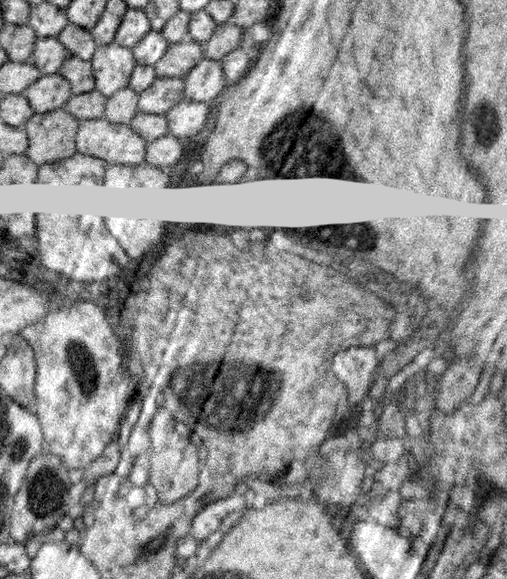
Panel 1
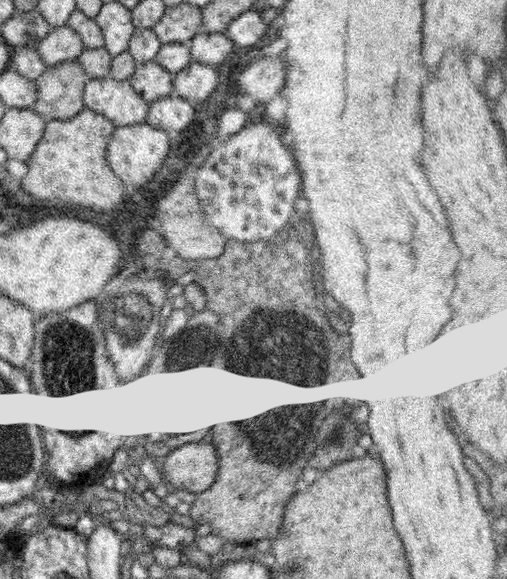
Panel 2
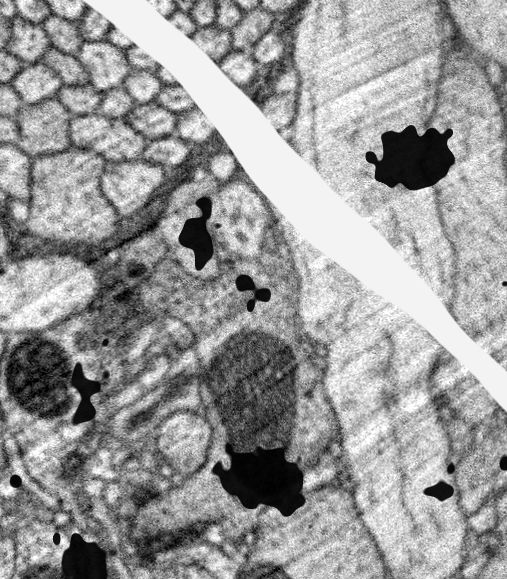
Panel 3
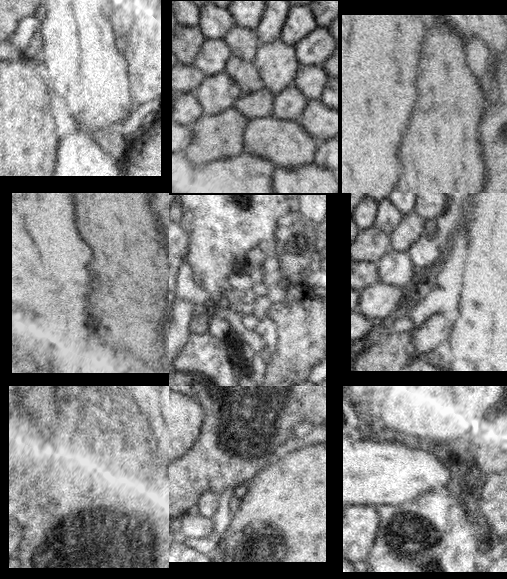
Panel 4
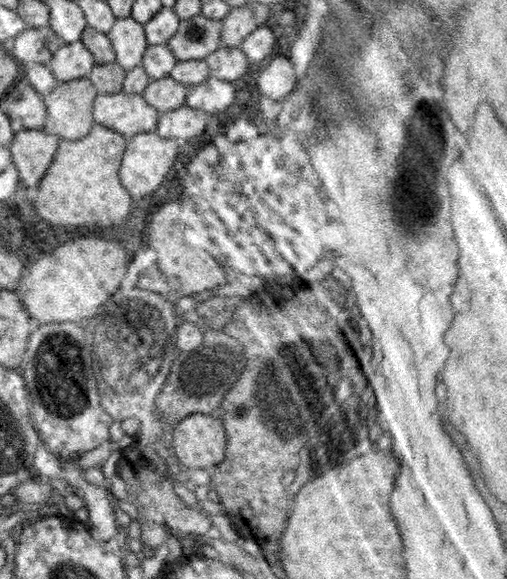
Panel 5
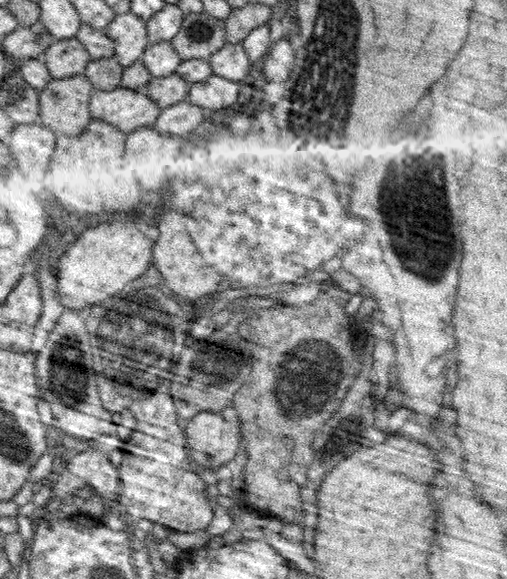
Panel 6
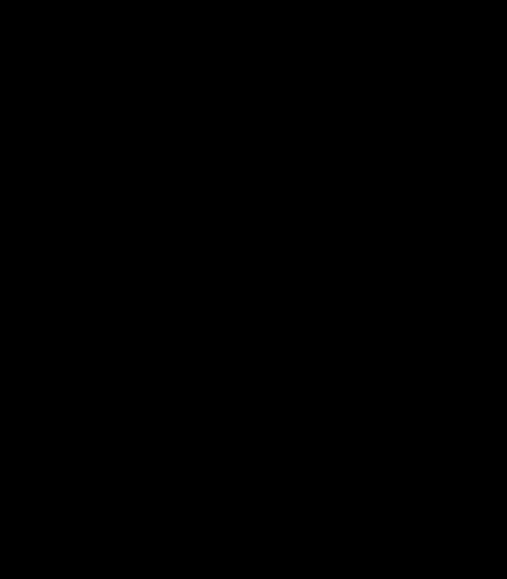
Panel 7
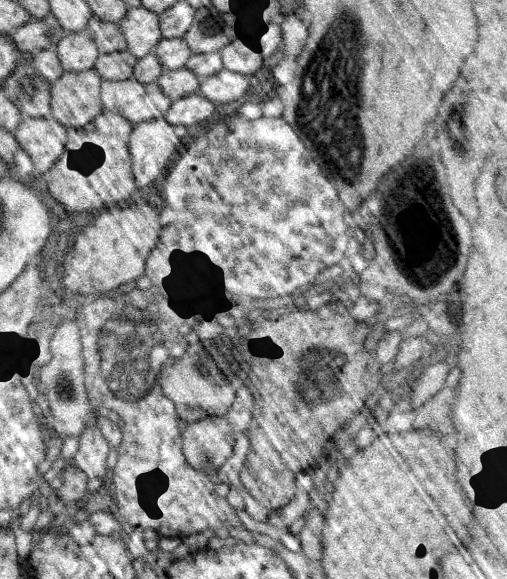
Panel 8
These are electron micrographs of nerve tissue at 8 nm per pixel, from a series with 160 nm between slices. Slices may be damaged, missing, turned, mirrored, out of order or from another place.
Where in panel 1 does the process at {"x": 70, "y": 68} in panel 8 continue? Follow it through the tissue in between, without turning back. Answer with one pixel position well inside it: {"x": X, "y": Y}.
{"x": 50, "y": 92}

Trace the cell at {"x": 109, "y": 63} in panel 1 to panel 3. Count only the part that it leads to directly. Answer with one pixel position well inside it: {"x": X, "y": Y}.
{"x": 106, "y": 63}

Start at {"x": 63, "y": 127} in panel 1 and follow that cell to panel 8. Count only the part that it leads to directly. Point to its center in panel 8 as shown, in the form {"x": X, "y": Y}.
{"x": 76, "y": 101}

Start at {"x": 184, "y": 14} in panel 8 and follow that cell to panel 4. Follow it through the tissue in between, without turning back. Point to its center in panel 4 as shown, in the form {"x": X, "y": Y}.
{"x": 316, "y": 48}

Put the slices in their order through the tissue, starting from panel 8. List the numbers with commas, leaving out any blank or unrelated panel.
8, 6, 5, 2, 3, 4, 1

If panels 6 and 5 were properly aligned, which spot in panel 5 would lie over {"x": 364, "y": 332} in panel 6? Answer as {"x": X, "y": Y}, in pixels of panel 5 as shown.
{"x": 367, "y": 333}

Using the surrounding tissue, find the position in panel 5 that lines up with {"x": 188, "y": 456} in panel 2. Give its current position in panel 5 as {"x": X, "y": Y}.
{"x": 188, "y": 429}

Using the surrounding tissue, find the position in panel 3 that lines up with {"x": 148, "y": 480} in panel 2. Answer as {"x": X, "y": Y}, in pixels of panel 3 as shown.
{"x": 145, "y": 455}

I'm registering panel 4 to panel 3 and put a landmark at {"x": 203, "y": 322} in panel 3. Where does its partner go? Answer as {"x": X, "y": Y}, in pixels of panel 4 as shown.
{"x": 41, "y": 505}

